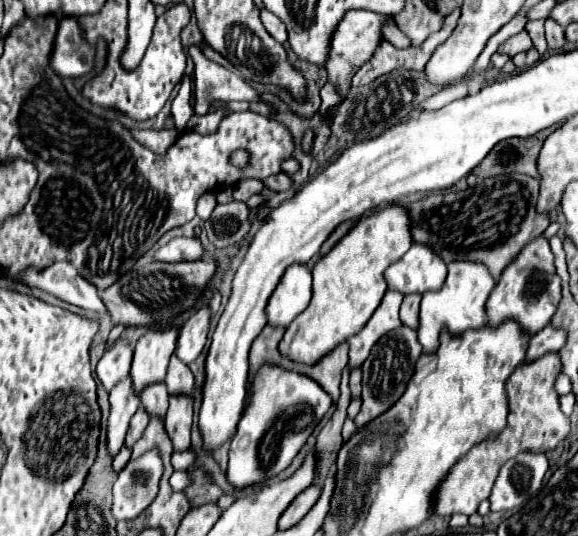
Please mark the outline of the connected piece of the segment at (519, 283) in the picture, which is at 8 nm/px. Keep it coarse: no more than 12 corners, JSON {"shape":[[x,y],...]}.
{"shape":[[531,241],[487,299],[487,325],[535,335],[561,299],[549,241]]}

